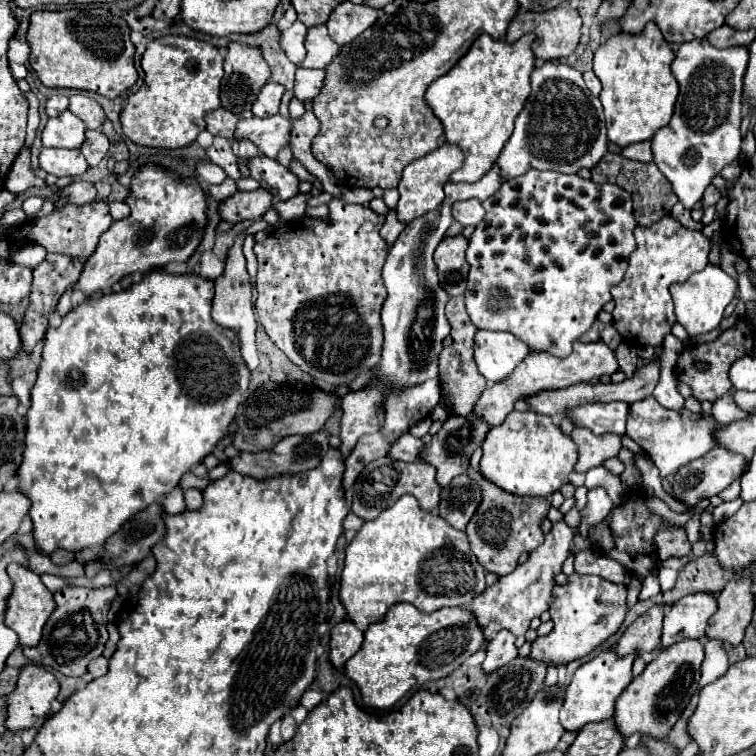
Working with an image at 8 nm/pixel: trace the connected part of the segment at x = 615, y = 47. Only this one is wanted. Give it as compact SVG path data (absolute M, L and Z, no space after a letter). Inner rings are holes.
M646 24L644 32L636 36L618 32L596 50L594 72L602 82L598 98L604 106L610 142L620 148L644 142L650 140L658 128L670 122L678 98L678 82L670 70L672 60L674 52L656 24Z

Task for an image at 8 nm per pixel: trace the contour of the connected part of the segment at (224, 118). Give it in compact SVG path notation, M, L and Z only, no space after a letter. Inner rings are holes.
M218 108L218 110L210 112L210 114L206 114L206 130L212 136L222 136L222 138L232 140L236 124L238 124L238 116L224 110L224 108Z

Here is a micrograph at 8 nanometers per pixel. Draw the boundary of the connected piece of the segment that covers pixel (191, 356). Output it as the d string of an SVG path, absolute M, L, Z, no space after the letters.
M162 270L148 272L138 284L122 290L118 294L106 294L102 298L88 298L70 310L58 328L48 328L44 338L42 362L38 368L38 378L30 390L30 410L26 414L26 440L24 440L24 458L18 464L18 492L30 498L30 518L34 524L34 546L40 554L50 556L54 550L62 548L68 552L78 552L90 546L104 546L104 542L118 532L120 526L132 518L136 512L148 508L152 502L158 502L162 496L172 492L182 476L198 462L208 456L216 444L228 432L230 422L234 420L238 406L248 396L250 370L244 364L240 354L240 344L236 332L222 328L212 320L212 298L214 282L196 274L168 274Z

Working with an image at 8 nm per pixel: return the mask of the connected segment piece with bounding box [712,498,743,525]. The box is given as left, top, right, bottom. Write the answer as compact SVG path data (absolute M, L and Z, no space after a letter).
M737 498L732 502L723 502L715 507L712 511L714 524L719 524L722 519L730 518L730 516L733 516L742 504L743 500L741 498Z

